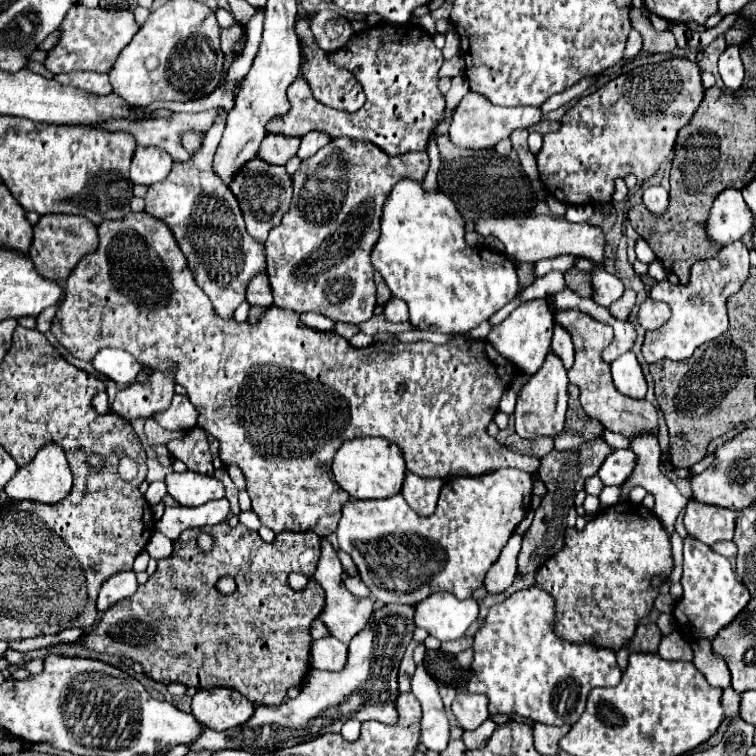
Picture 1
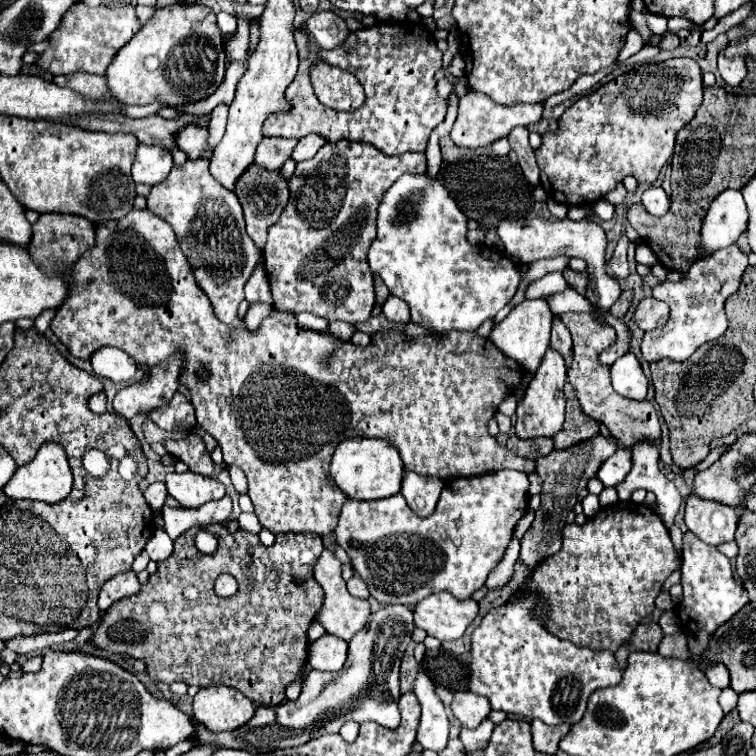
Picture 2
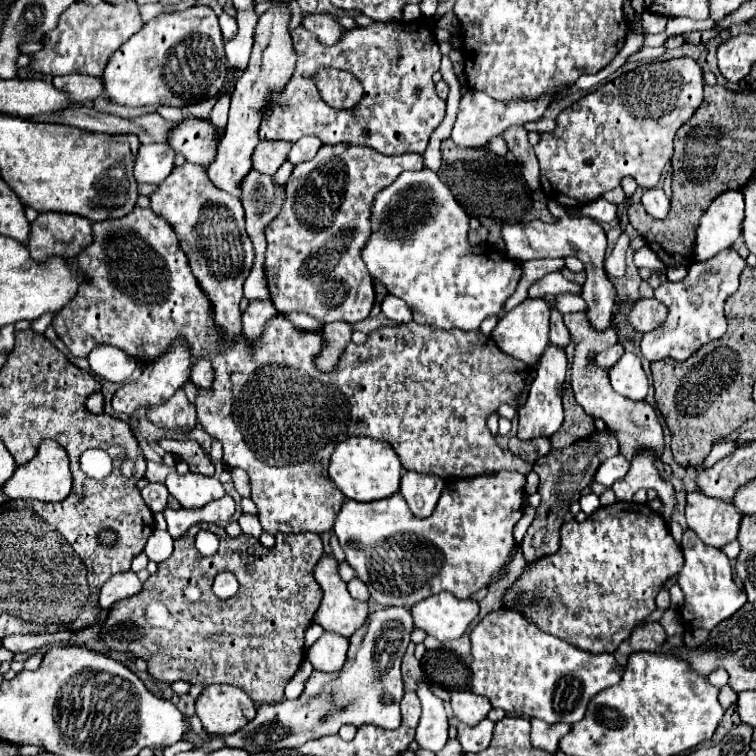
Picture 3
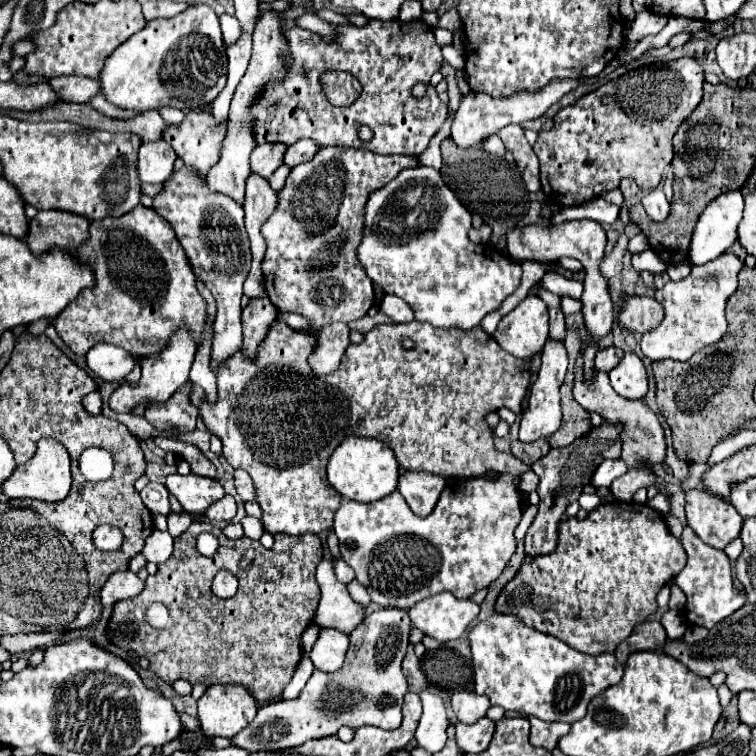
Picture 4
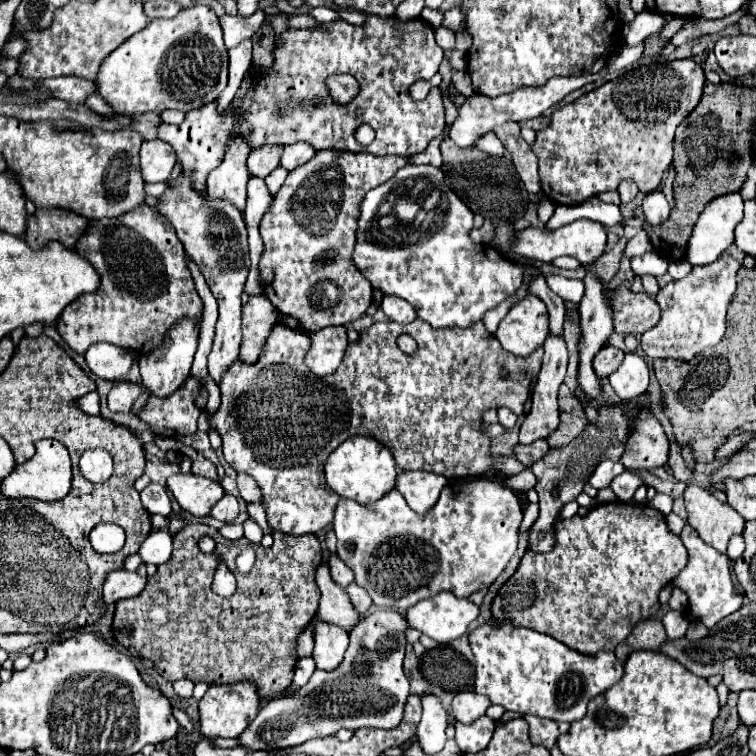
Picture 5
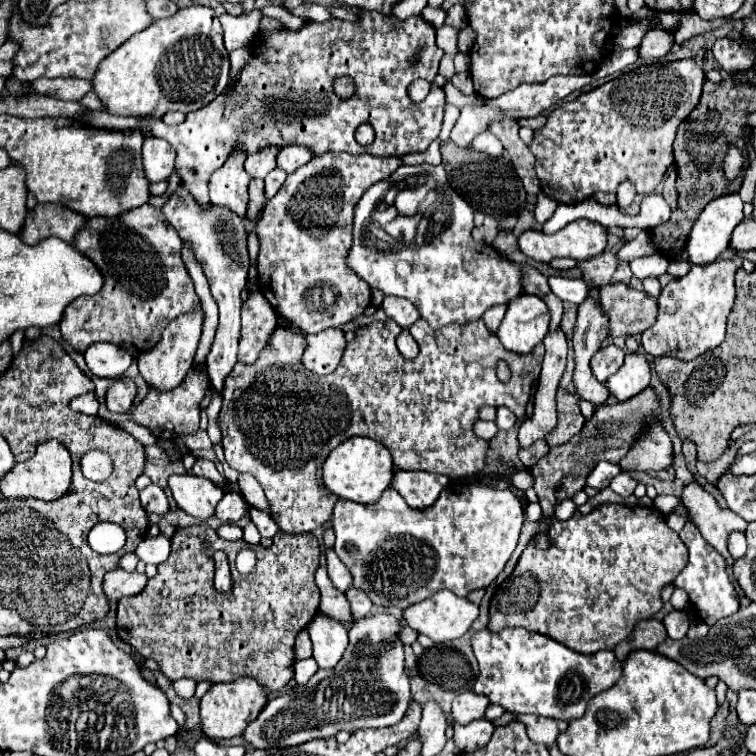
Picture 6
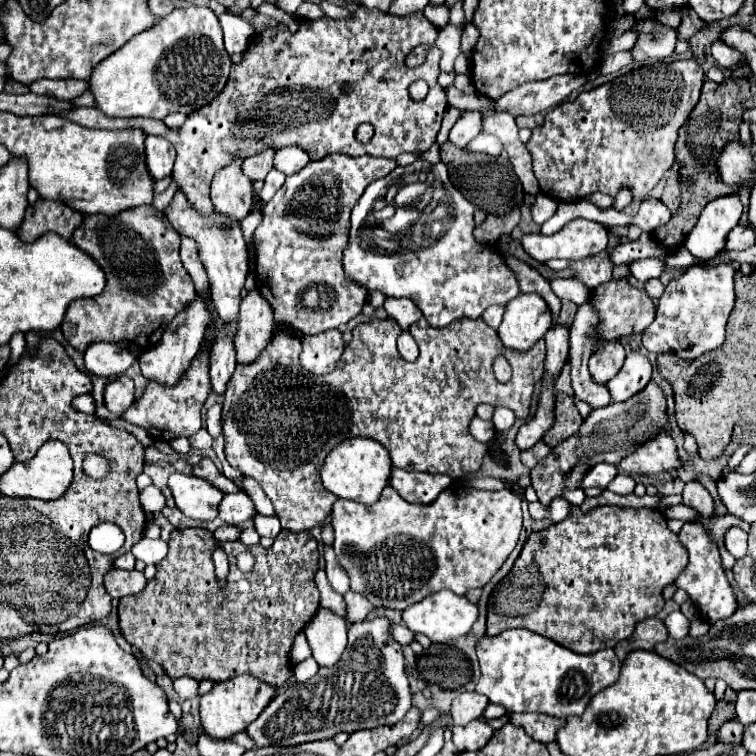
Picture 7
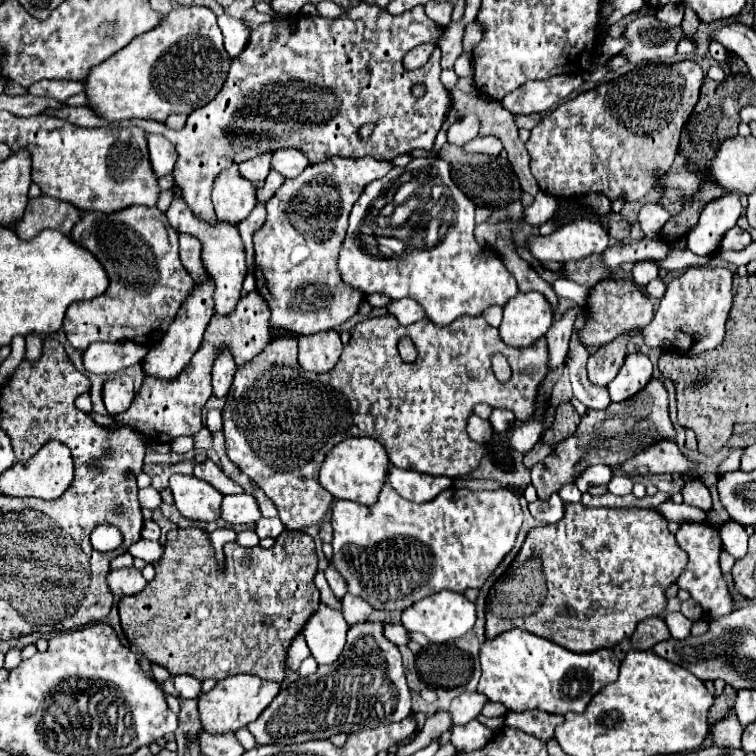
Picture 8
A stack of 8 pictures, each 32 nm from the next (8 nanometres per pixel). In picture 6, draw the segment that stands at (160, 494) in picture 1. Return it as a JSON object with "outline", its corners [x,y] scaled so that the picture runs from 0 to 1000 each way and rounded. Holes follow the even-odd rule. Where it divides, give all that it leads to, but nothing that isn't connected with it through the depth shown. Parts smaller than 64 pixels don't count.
{"outline":[[[198,640],[185,651],[185,664],[190,669],[193,677],[204,677],[204,680],[217,680],[222,675],[222,659],[214,651],[212,643]]]}

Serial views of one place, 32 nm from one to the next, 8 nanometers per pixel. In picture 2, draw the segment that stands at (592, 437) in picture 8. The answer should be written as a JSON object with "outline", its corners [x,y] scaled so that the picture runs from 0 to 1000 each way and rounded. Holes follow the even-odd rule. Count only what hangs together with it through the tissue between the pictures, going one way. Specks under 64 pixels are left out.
{"outline":[[[791,574],[783,585],[786,593],[775,593],[772,582],[770,587],[759,587],[749,595],[730,595],[725,603],[709,608],[709,627],[717,635],[717,667],[709,675],[709,685],[698,704],[690,712],[690,728],[688,728],[688,741],[698,749],[706,751],[712,743],[720,738],[735,733],[743,722],[743,698],[749,693],[749,683],[757,675],[757,669],[765,664],[765,651],[775,646],[778,635],[788,630],[794,614],[810,603],[810,598],[817,595],[812,582],[804,582],[802,577]]]}

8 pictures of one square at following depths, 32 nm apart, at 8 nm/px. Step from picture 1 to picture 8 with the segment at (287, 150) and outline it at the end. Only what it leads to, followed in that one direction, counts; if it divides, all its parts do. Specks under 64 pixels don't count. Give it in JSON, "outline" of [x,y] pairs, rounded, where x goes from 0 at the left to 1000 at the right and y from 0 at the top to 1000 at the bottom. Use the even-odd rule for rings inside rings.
{"outline":[[[360,201],[347,204],[347,206],[339,206],[336,212],[320,214],[320,217],[315,220],[317,233],[323,233],[325,238],[331,238],[333,243],[352,238],[352,233],[354,233],[354,228],[357,228],[357,209],[360,209]]]}

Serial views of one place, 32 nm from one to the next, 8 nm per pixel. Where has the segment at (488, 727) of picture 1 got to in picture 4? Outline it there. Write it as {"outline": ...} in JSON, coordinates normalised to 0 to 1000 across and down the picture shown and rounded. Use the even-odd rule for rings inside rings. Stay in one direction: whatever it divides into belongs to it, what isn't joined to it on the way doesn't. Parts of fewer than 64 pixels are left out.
{"outline":[[[635,950],[630,958],[603,958],[603,981],[611,995],[638,995],[646,989],[653,971],[653,955],[648,950]]]}

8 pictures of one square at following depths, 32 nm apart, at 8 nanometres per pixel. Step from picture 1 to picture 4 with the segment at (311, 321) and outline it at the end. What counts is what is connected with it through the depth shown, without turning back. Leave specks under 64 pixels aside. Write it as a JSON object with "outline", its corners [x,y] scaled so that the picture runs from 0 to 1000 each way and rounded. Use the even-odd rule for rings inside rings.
{"outline":[[[373,415],[370,423],[376,423],[376,426],[378,426],[384,434],[389,434],[389,437],[407,437],[407,429],[405,429],[405,423],[402,423],[399,418],[392,418],[392,415]]]}

